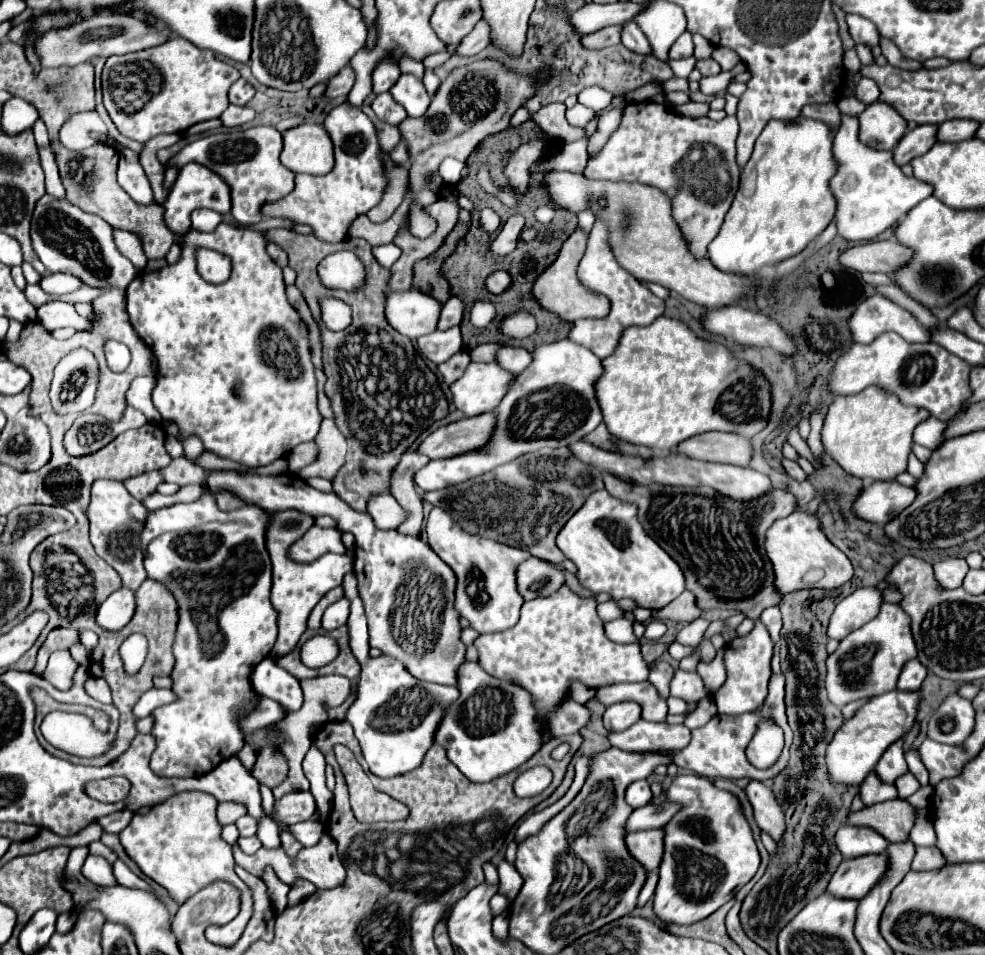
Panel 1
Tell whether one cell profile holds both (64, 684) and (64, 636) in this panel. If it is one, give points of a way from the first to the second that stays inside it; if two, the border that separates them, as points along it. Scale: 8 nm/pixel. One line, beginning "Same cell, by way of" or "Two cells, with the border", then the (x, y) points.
Two cells, with the border (42, 675), (44, 673), (44, 670), (46, 669), (51, 653), (54, 653), (56, 650), (59, 649), (69, 649)

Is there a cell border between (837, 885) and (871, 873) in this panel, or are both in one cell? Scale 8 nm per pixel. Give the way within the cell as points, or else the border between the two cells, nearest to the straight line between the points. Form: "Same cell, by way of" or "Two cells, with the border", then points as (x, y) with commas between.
Same cell, by way of (856, 878)

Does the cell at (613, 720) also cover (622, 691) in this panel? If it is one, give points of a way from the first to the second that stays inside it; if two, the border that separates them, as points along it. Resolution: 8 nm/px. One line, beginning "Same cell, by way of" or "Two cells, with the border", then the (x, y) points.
Two cells, with the border (607, 707), (612, 706), (612, 704), (616, 701), (637, 701), (637, 703), (640, 703), (643, 712), (643, 714), (641, 714), (641, 719)

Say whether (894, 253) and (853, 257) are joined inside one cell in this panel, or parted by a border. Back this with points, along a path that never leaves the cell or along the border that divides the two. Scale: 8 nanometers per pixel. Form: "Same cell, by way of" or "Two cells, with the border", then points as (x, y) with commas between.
Same cell, by way of (874, 253)

